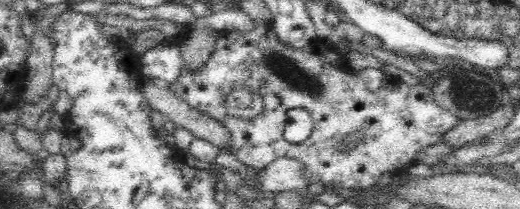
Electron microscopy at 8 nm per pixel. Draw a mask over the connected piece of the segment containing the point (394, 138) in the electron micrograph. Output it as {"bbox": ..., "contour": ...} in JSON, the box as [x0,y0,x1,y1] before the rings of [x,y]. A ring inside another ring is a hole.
{"bbox":[169,22,462,189],"contour":[[[255,22],[252,29],[245,32],[231,31],[223,33],[216,42],[212,55],[200,69],[190,69],[183,66],[176,83],[171,83],[169,89],[191,108],[222,120],[230,130],[229,152],[240,162],[262,170],[275,159],[282,156],[296,158],[304,164],[304,176],[310,183],[322,181],[326,188],[342,187],[342,189],[370,189],[380,181],[380,176],[386,171],[391,174],[406,171],[408,165],[418,161],[416,153],[424,147],[442,144],[442,135],[456,127],[462,119],[452,114],[450,110],[440,107],[431,94],[429,83],[419,82],[418,85],[400,85],[394,89],[380,87],[375,92],[368,89],[358,74],[346,72],[345,58],[334,46],[315,38],[303,48],[292,48],[278,41],[272,22]],[[240,83],[249,91],[262,96],[264,111],[252,119],[247,117],[232,117],[227,115],[223,101],[228,92]],[[289,109],[305,109],[312,118],[313,128],[306,141],[292,144],[284,140],[284,125],[288,123]],[[350,133],[361,133],[359,142],[349,150],[342,150],[342,139]]]}

